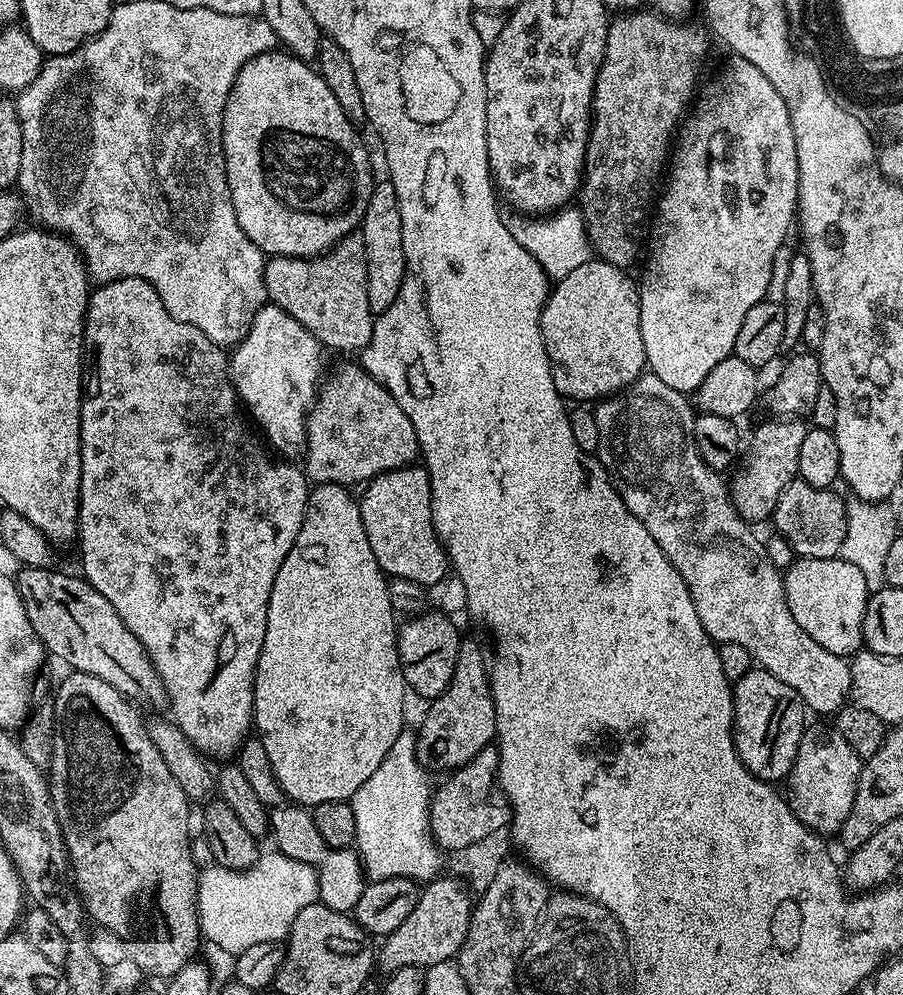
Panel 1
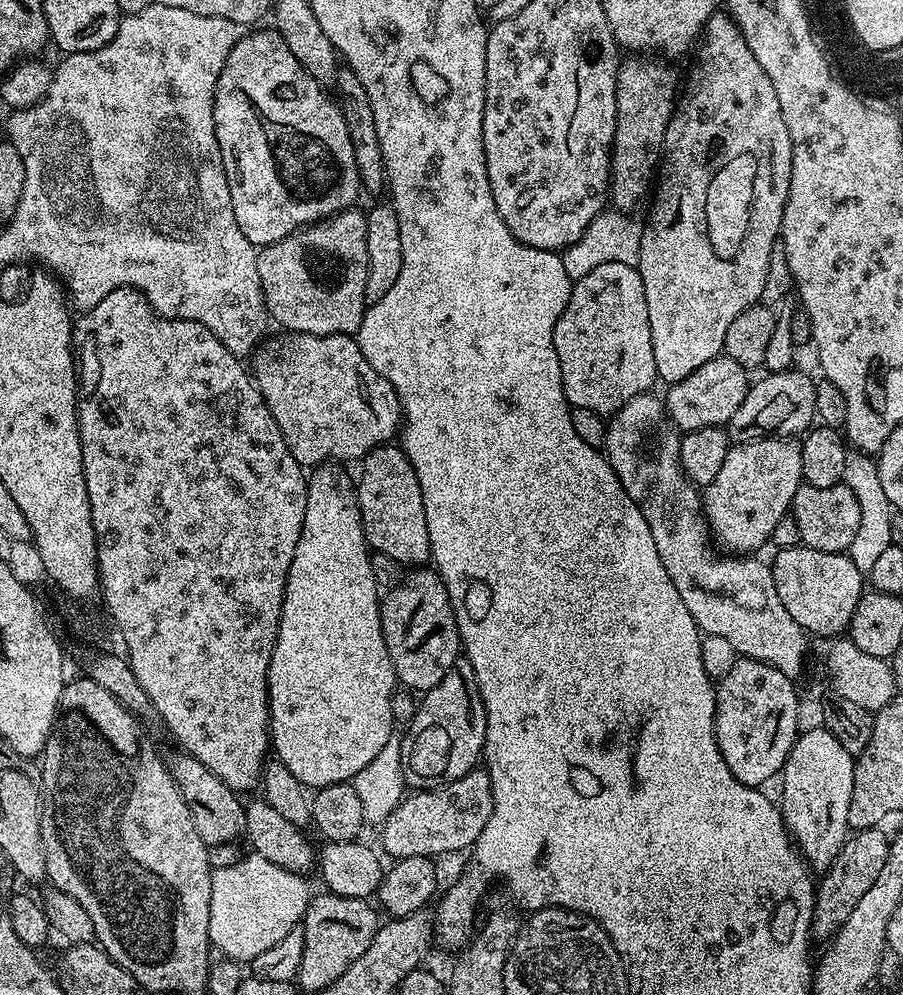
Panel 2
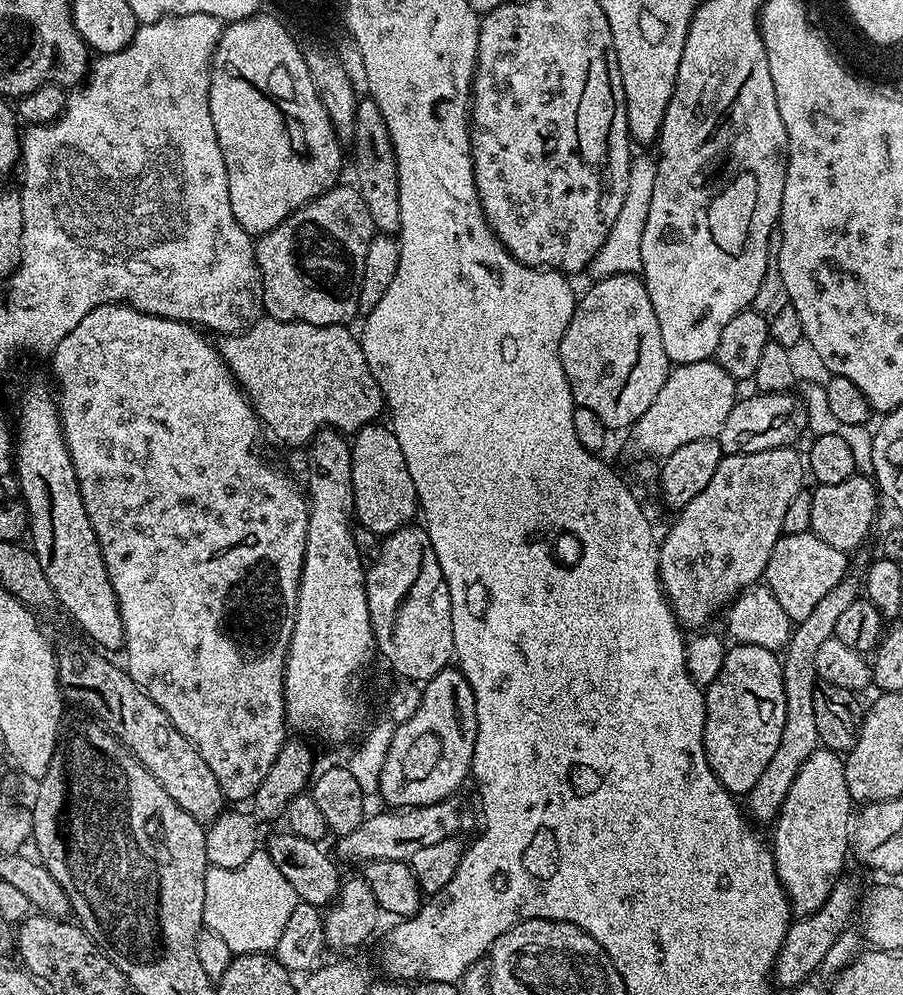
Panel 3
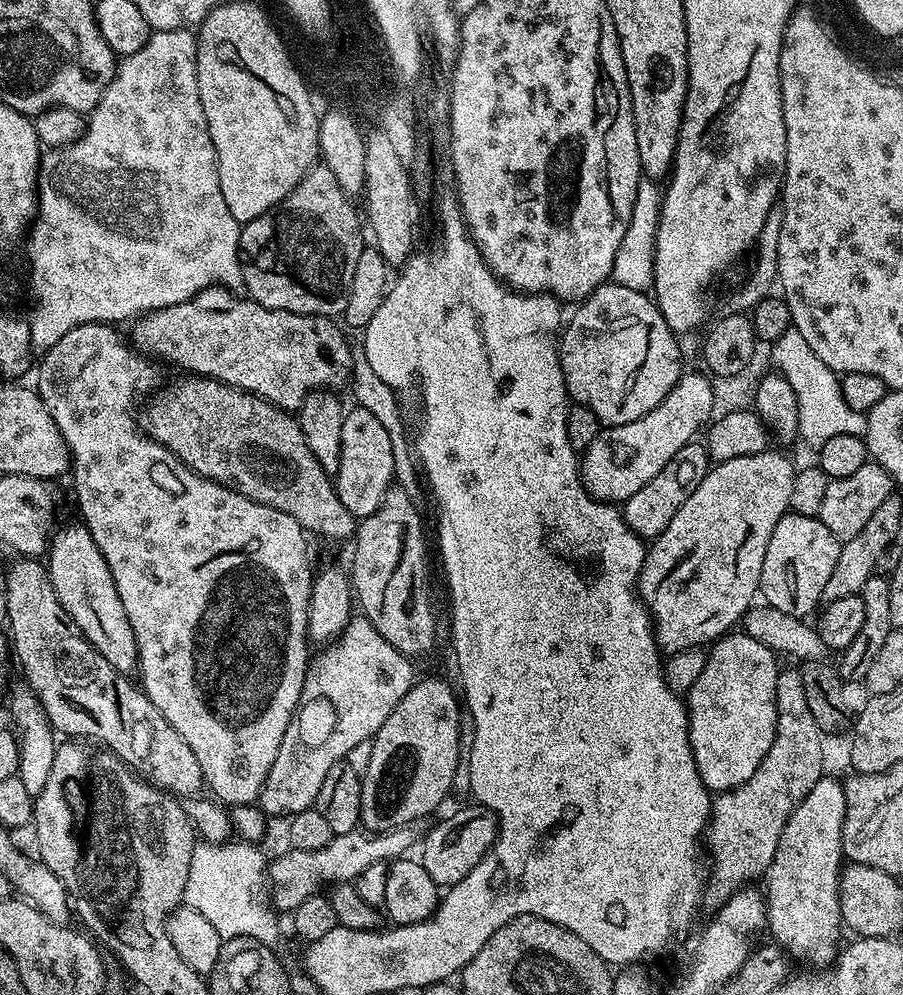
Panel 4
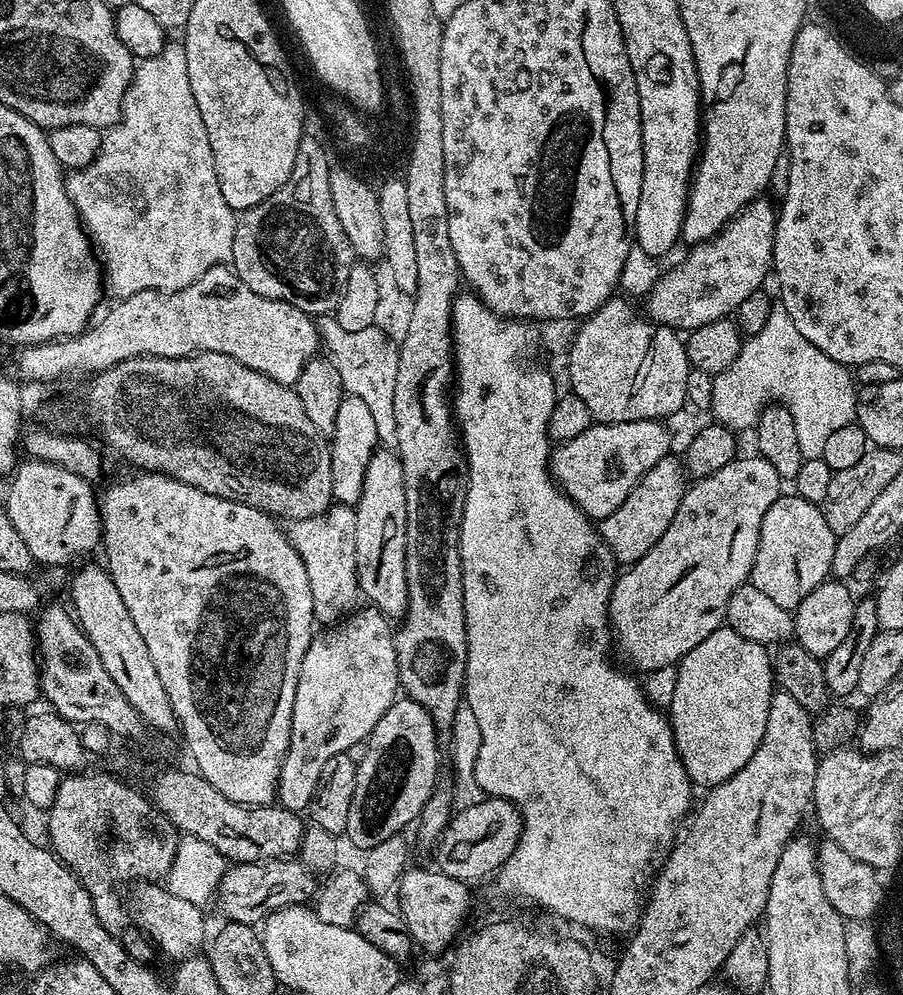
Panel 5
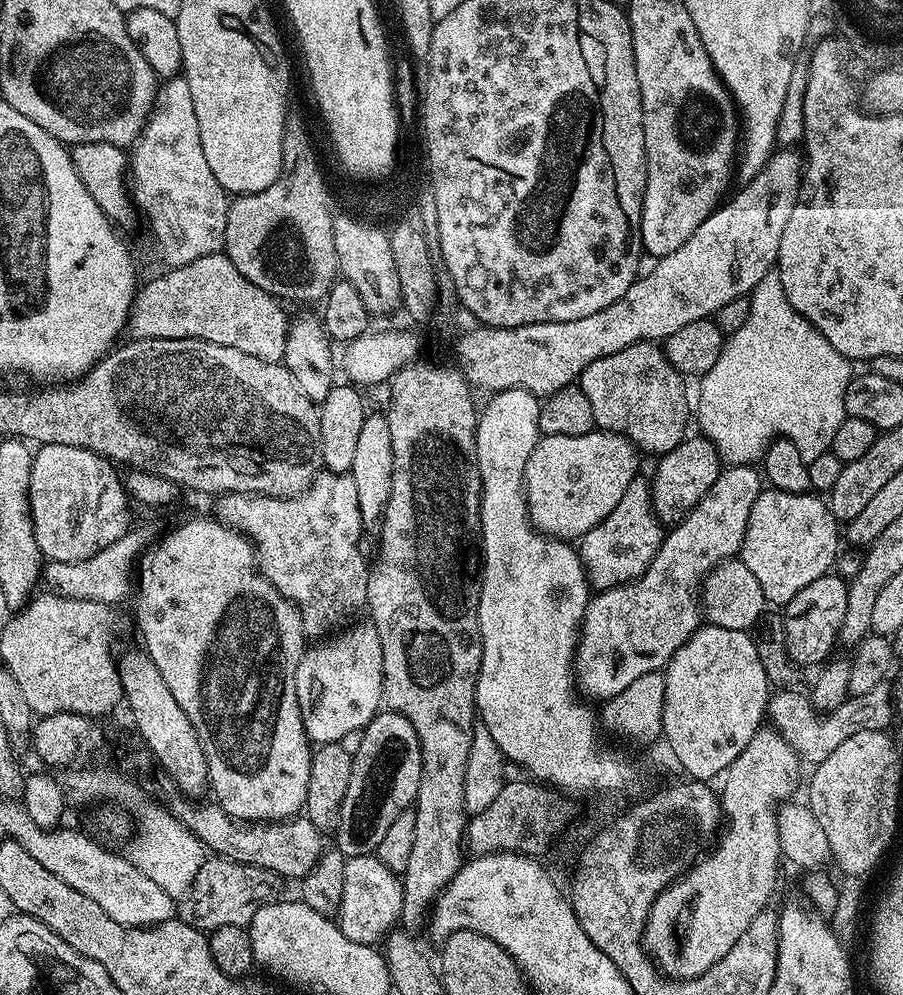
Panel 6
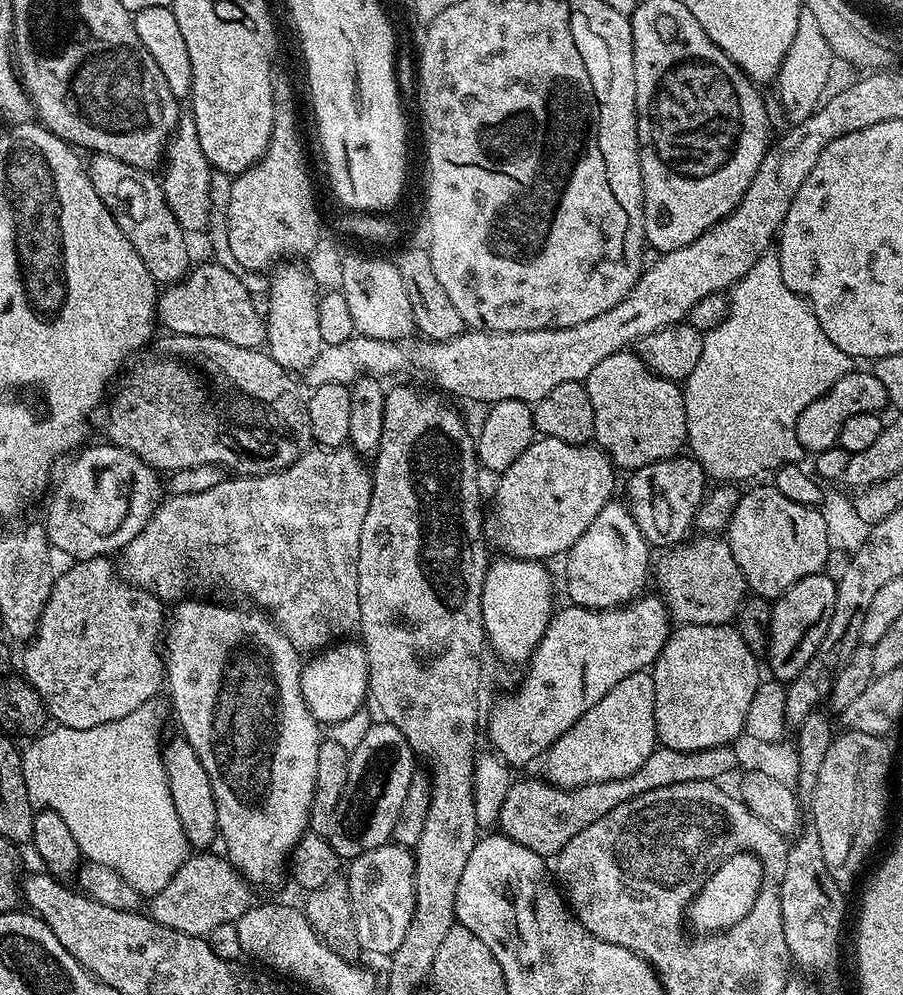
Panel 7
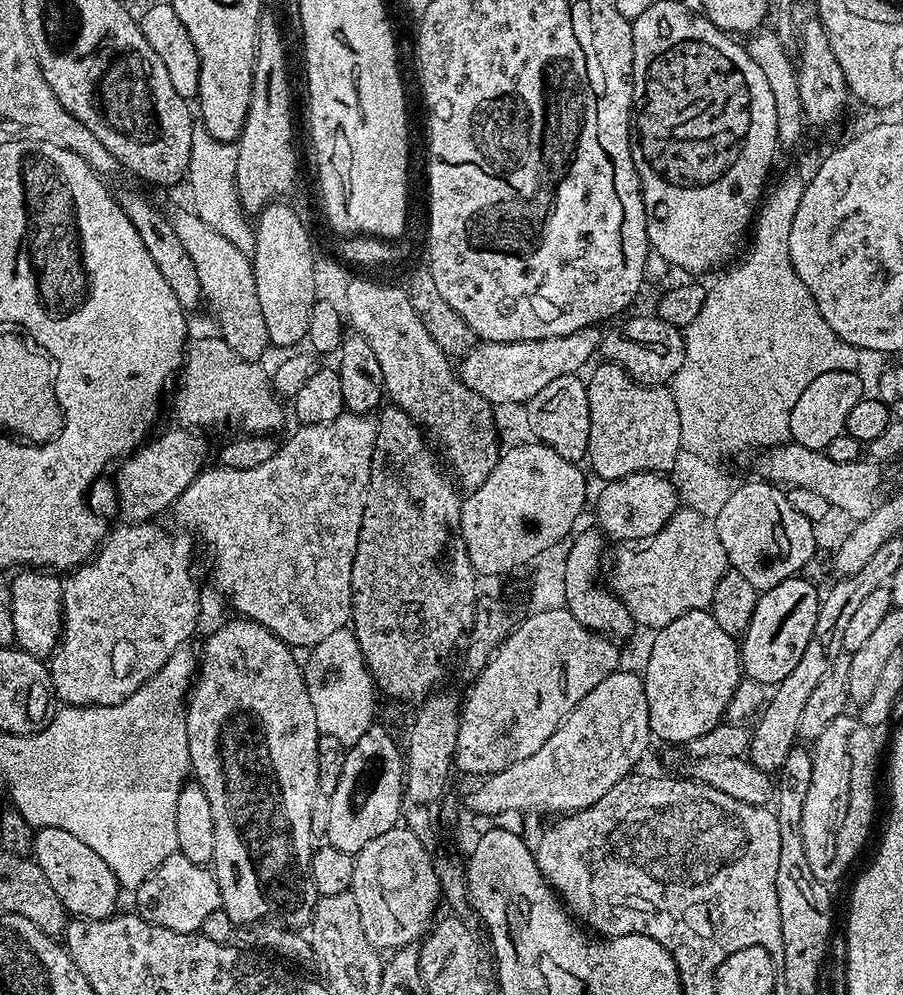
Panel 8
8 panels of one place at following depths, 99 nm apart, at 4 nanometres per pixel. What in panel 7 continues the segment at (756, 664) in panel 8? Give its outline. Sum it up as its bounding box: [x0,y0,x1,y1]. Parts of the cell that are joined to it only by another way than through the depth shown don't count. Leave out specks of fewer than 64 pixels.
[766,574,836,682]

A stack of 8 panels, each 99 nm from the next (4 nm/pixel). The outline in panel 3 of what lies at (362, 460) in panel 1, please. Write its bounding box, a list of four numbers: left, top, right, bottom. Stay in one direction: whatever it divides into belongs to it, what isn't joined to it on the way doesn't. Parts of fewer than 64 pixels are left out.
[218,318,386,445]

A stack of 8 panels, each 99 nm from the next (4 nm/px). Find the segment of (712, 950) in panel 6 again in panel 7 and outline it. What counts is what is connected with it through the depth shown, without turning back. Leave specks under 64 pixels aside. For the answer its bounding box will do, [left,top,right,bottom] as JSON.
[686,852,763,934]

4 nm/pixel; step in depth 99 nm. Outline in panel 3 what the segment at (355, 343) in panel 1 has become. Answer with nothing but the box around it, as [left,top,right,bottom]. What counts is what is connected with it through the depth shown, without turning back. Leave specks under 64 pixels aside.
[255,183,377,326]

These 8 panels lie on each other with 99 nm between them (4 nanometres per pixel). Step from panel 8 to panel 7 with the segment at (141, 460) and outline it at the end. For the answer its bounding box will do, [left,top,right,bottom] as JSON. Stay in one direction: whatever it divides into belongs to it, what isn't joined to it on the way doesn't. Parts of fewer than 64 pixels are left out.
[44,442,164,560]

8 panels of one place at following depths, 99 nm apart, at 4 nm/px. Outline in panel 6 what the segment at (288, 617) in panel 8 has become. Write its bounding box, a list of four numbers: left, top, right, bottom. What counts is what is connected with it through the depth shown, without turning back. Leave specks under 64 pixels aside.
[42,471,370,637]

